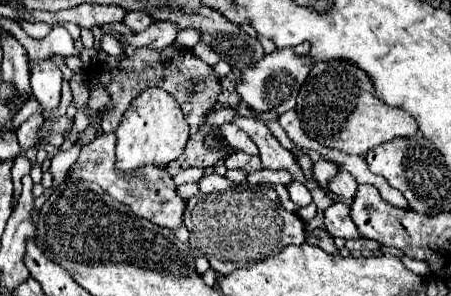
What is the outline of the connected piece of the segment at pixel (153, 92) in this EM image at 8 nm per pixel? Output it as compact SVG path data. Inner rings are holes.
M151 87L139 93L135 101L131 101L129 109L123 113L123 119L115 135L117 135L115 145L117 169L121 173L127 173L149 163L165 167L169 161L177 159L183 153L185 143L189 139L189 125L183 117L183 111L179 109L179 103L163 89Z

